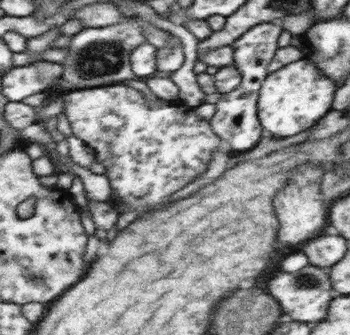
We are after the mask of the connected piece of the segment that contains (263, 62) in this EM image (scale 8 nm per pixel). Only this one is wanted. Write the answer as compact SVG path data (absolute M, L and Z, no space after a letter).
M263 22L251 26L240 37L230 44L233 50L232 66L241 74L240 82L227 93L220 93L217 102L214 103L215 112L209 120L214 134L226 142L231 150L241 153L250 150L260 138L262 128L257 119L257 94L268 74L274 51L277 49L276 42L281 28L272 22Z

